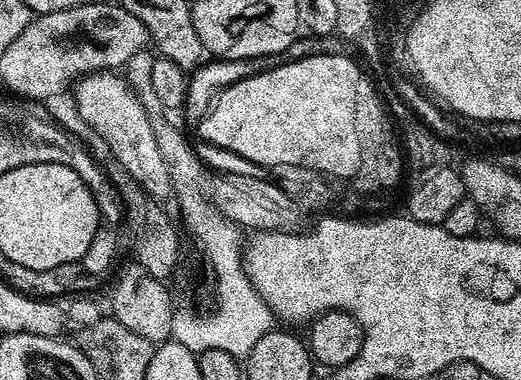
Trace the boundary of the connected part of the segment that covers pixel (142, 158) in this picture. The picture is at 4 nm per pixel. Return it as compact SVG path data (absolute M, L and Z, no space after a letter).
M115 70L93 71L75 84L76 111L100 134L100 139L112 150L120 167L153 200L160 201L163 195L171 196L173 168L162 157L158 131L152 128L148 117L149 108L141 101L127 78Z

